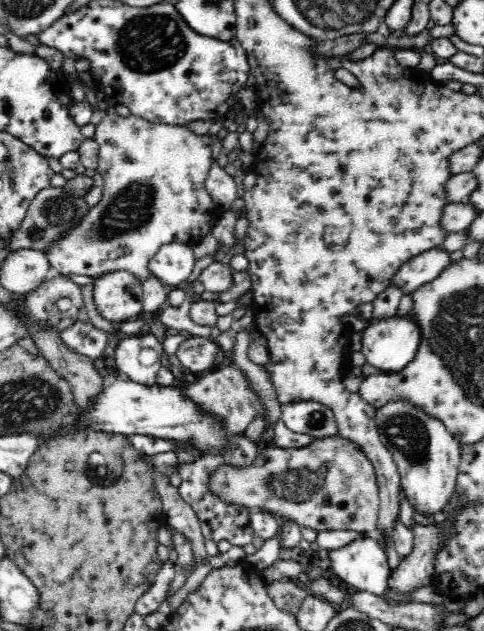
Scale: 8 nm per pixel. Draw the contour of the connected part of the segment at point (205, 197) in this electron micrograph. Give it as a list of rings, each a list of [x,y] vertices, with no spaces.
[[[108,111],[95,125],[93,138],[99,145],[97,171],[103,176],[101,200],[88,208],[81,218],[59,233],[42,250],[53,273],[102,277],[106,273],[131,273],[140,283],[148,279],[148,260],[163,246],[176,242],[193,245],[192,241],[210,235],[220,208],[210,192],[203,188],[214,159],[212,143],[215,137],[199,135],[188,125],[170,125],[148,121],[130,114],[125,117]]]

